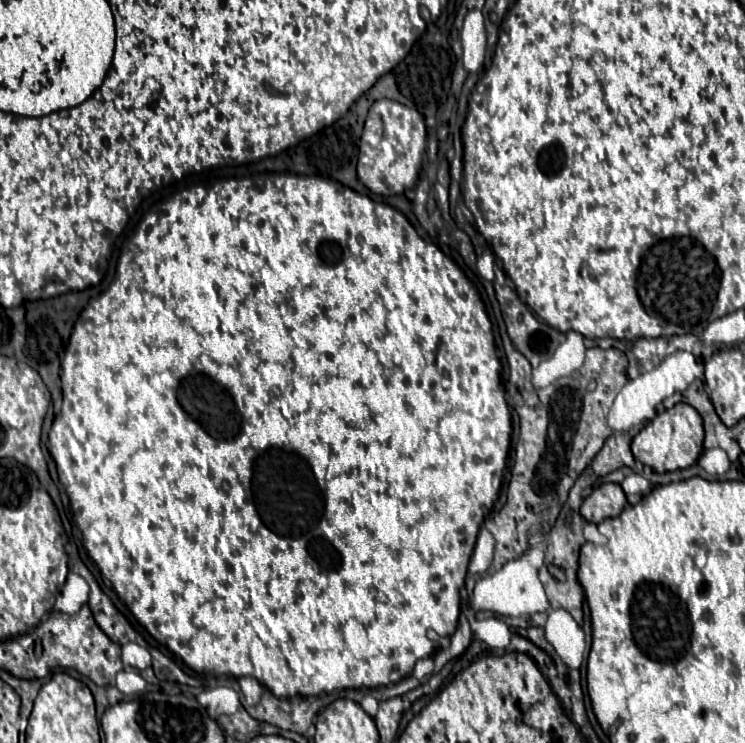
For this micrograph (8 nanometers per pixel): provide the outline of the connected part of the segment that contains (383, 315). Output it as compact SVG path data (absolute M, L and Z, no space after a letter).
M250 174L250 176L240 176L240 178L226 178L226 180L220 180L220 182L214 182L214 184L210 184L210 186L206 186L206 184L200 184L200 186L192 186L192 188L186 188L186 190L182 190L182 192L178 192L178 194L176 194L176 196L172 196L172 198L168 198L168 200L164 200L164 202L162 202L162 204L160 204L160 206L158 206L158 208L156 208L156 210L150 210L150 212L148 212L148 214L144 214L144 216L142 216L142 218L140 218L140 222L128 222L128 226L124 226L124 230L122 230L122 234L120 234L120 238L116 238L116 242L114 242L114 244L112 244L112 254L110 254L110 258L108 258L108 266L116 266L116 276L114 276L114 282L112 282L112 284L110 284L110 288L108 288L108 290L106 290L106 292L104 292L104 294L100 294L100 296L98 296L98 298L92 298L92 300L90 300L90 302L88 302L88 306L86 306L86 308L84 308L84 310L82 310L82 314L80 314L80 318L78 318L78 322L76 322L76 326L74 326L74 330L72 330L72 336L70 336L70 342L68 342L68 348L66 348L66 356L64 356L64 362L62 362L62 392L64 392L64 404L62 404L62 412L60 412L60 416L58 416L58 418L56 418L56 420L54 420L54 424L52 424L52 430L50 430L50 440L48 440L48 450L50 450L50 454L52 454L52 458L54 458L54 462L56 462L56 466L58 466L58 478L60 478L60 482L62 482L62 486L64 486L64 490L66 490L66 494L68 494L68 498L70 498L70 503L71 503L71 504L72 504L72 506L74 506L74 522L76 522L76 524L78 524L78 528L80 528L80 530L81 530L81 532L82 532L82 538L83 538L83 543L84 543L84 546L85 546L85 548L86 548L86 550L87 550L87 552L88 552L88 554L90 554L90 558L92 558L92 560L94 560L94 562L96 562L96 564L98 564L98 568L100 568L100 572L102 572L102 574L104 574L104 576L108 576L108 580L110 580L110 582L112 582L112 586L114 586L114 590L116 590L116 592L118 592L118 596L120 596L120 598L122 598L122 600L124 600L124 602L126 602L126 604L128 604L128 608L130 608L130 610L132 610L132 614L134 614L134 616L136 616L136 620L138 620L138 622L140 622L140 624L142 624L142 626L144 626L144 628L146 628L146 630L148 630L148 632L150 632L150 634L152 634L152 636L154 636L154 638L156 638L156 640L158 640L158 642L162 642L162 644L166 644L166 646L168 646L168 648L170 648L170 650L172 650L172 652L174 652L174 654L176 654L176 656L180 656L180 658L182 658L182 661L183 661L183 662L186 662L186 665L187 665L187 666L188 666L188 667L189 667L189 668L190 668L190 669L192 669L192 670L194 670L194 671L195 671L195 672L197 672L197 673L209 673L209 672L210 672L210 673L214 673L214 674L216 674L216 676L234 676L234 678L246 678L246 676L252 676L252 678L256 678L256 680L258 680L258 682L260 682L260 684L262 684L262 686L266 686L266 688L268 688L268 690L270 690L270 692L272 692L272 694L274 694L274 696L278 696L278 698L294 698L294 696L296 696L296 694L300 694L300 696L312 696L312 694L322 694L322 692L334 692L334 690L344 690L344 688L378 688L378 686L388 686L388 684L394 684L394 682L400 682L400 680L402 680L402 678L406 678L406 676L410 676L410 674L412 674L412 668L414 668L414 664L416 664L416 662L418 662L418 660L422 660L422 658L426 658L426 656L430 656L430 654L434 654L434 650L436 650L436 642L434 642L434 640L430 640L430 638L428 638L428 632L430 632L430 630L432 630L432 632L436 632L436 634L438 634L438 636L448 636L448 634L452 634L452 632L454 632L454 630L456 630L456 624L458 624L458 616L460 616L460 592L458 592L458 590L460 590L460 588L462 588L462 586L464 586L464 578L466 578L466 572L468 572L468 562L470 562L470 556L472 556L472 550L474 550L474 544L476 544L476 536L478 536L478 530L480 530L480 524L482 524L482 522L484 522L484 518L486 518L486 514L488 514L488 512L490 512L490 508L492 508L492 504L494 504L494 500L496 500L496 498L498 498L498 490L500 490L500 484L502 484L502 468L506 468L506 458L508 458L508 448L510 448L510 434L512 434L512 424L510 424L510 410L508 410L508 404L506 404L506 398L504 398L504 388L502 388L502 382L500 382L500 360L498 360L498 356L496 356L496 348L494 348L494 336L492 336L492 324L490 324L490 318L488 318L488 314L486 314L486 308L484 308L484 302L482 302L482 298L480 298L480 292L478 292L478 290L476 290L476 286L474 286L474 284L472 284L472 280L470 280L470 278L468 278L468 276L466 276L466 274L464 274L464 272L462 272L462 268L460 268L460 266L458 266L458 264L456 264L456 262L454 262L454 260L452 260L452 258L450 258L450 256L446 256L446 254L444 254L444 252L442 252L442 250L440 250L440 248L438 248L438 246L434 246L434 244L430 244L430 242L424 242L424 240L422 240L422 238L420 238L420 236L418 236L418 234L416 234L416 230L414 230L414 228L412 228L412 224L410 224L410 222L408 222L408 220L406 220L406 218L404 218L404 216L402 216L402 214L400 214L400 212L398 212L398 210L394 210L394 208L390 208L390 206L386 206L386 204L382 204L382 203L377 203L377 202L374 202L374 200L372 200L372 198L368 198L368 196L360 196L360 194L356 194L356 192L354 192L354 190L350 190L350 188L344 188L344 186L340 186L340 183L338 183L338 182L336 182L336 181L334 181L334 180L326 180L326 178L320 178L320 177L319 177L319 176L300 176L300 174Z

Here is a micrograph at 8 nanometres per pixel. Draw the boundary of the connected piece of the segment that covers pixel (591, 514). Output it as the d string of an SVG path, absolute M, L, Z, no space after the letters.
M606 482L592 490L592 494L584 500L580 514L584 516L584 520L600 524L606 518L618 516L624 506L626 506L626 494L622 492L620 484Z

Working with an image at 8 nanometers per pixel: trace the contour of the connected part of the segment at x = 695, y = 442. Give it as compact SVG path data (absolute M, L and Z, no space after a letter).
M676 404L674 408L658 414L632 438L632 454L644 466L650 466L656 472L672 472L688 468L696 462L702 450L702 440L704 440L704 428L700 414L688 404Z

